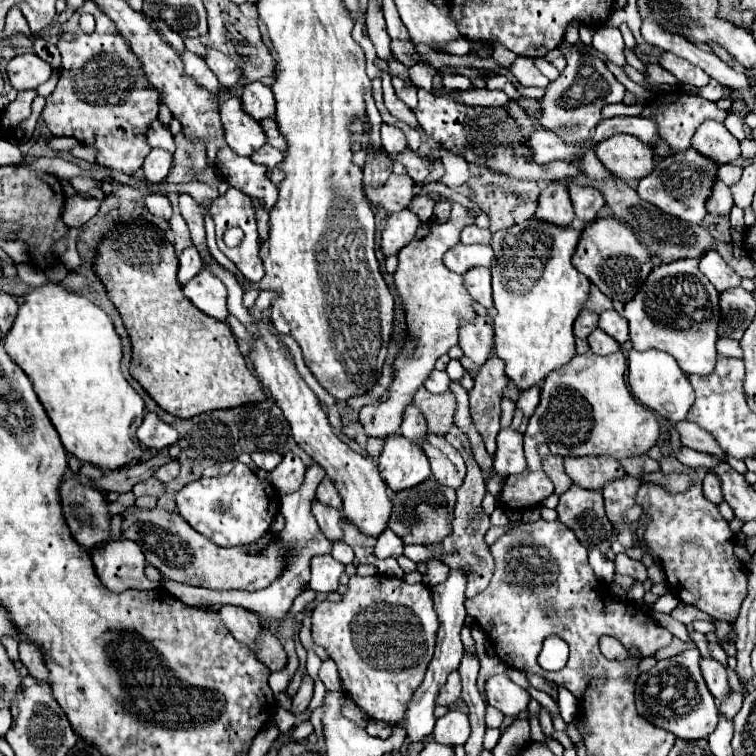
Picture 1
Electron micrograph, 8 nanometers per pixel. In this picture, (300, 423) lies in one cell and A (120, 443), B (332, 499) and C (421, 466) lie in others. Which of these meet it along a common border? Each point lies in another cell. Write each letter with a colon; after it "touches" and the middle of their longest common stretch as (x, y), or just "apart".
A: apart
B: touches (337, 490)
C: touches (380, 473)

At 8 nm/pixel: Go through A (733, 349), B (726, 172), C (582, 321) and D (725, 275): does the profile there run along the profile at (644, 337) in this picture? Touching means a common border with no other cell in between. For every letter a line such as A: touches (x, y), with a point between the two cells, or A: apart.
A: touches (715, 346)
B: apart
C: apart
D: touches (706, 277)

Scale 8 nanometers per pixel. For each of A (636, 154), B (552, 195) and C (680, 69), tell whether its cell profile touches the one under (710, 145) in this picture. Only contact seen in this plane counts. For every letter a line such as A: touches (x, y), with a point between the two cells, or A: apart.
A: apart
B: apart
C: apart

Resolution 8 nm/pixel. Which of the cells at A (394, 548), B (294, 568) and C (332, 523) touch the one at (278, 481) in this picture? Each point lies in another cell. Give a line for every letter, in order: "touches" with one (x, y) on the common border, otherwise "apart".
A: apart
B: touches (298, 487)
C: apart

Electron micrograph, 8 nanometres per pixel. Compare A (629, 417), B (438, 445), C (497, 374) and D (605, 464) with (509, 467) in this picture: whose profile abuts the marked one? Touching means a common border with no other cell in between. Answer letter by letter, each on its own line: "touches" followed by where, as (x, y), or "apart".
A: touches (525, 460)
B: apart
C: touches (495, 442)
D: apart

